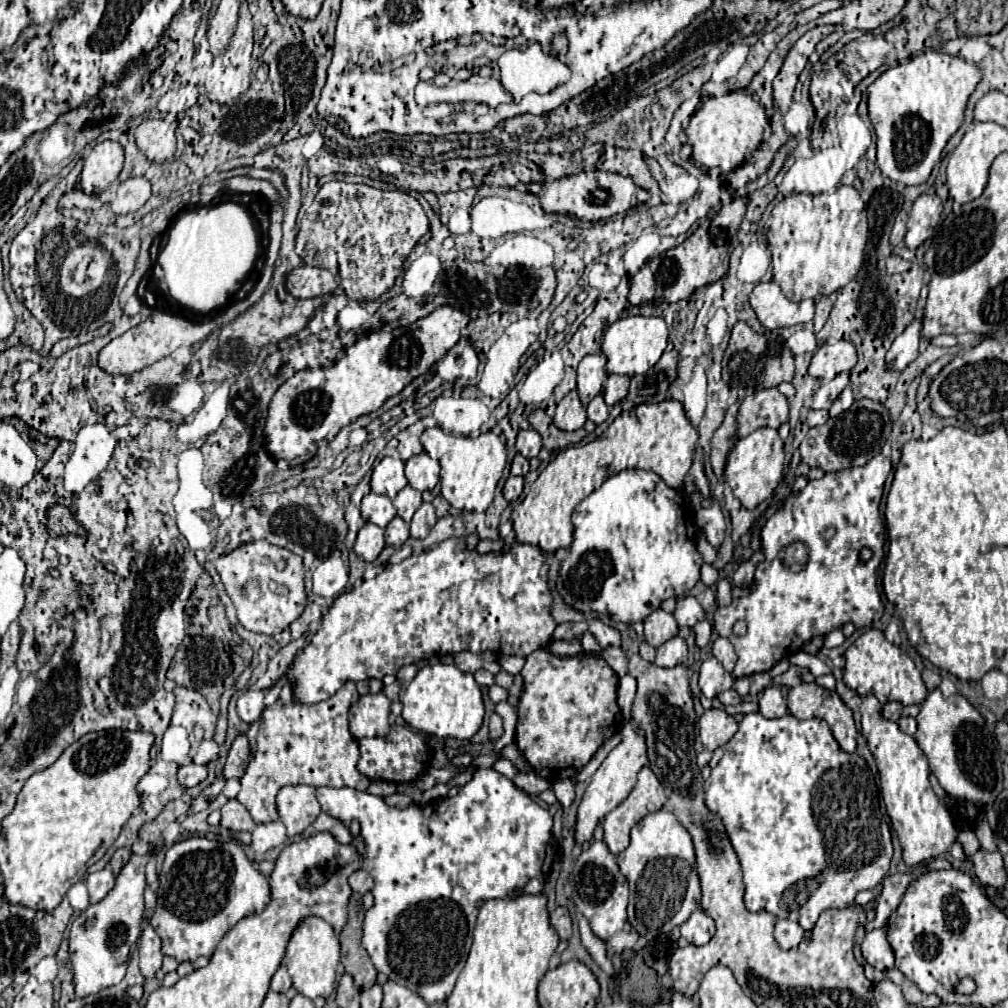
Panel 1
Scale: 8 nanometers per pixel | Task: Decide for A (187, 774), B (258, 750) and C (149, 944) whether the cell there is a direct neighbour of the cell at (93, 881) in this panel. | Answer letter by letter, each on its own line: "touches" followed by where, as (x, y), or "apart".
A: apart
B: apart
C: apart

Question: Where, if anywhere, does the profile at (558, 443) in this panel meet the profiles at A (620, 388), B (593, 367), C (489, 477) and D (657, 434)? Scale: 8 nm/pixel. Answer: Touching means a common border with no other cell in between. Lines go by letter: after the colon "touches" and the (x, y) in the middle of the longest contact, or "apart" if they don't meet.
A: apart
B: apart
C: apart
D: touches (564, 448)

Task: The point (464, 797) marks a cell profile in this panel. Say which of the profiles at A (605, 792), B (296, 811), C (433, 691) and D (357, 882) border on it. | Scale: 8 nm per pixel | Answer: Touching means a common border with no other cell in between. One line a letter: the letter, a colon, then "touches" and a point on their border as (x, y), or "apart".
A: apart
B: touches (318, 800)
C: apart
D: touches (371, 876)

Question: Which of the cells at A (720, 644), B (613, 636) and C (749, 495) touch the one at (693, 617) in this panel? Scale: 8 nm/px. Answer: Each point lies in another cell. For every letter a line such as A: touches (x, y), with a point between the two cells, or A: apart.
A: apart
B: apart
C: apart

